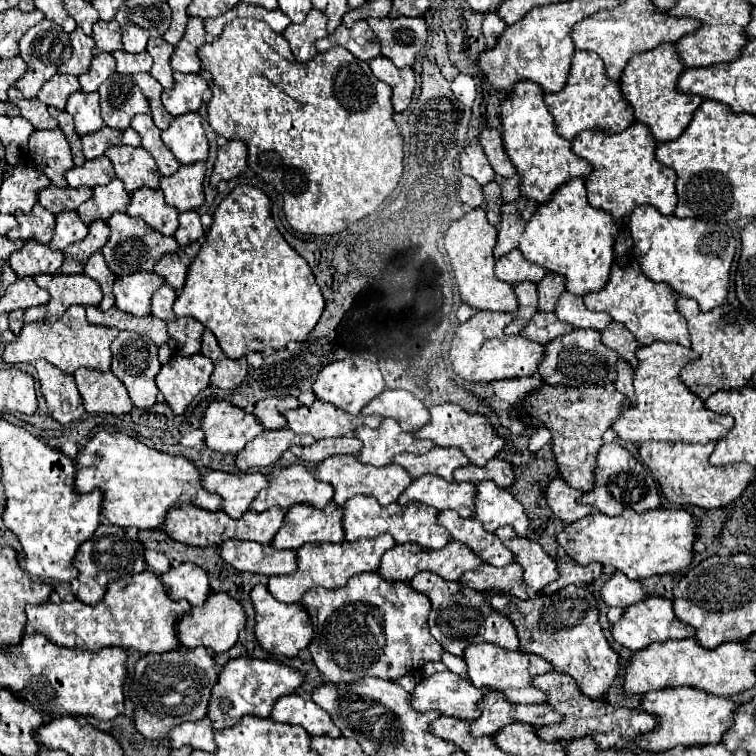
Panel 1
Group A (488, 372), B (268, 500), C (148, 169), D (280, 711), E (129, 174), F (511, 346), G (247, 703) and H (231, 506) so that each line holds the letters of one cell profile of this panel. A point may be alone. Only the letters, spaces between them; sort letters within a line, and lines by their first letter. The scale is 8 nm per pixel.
A F
B
C E
D
G
H

